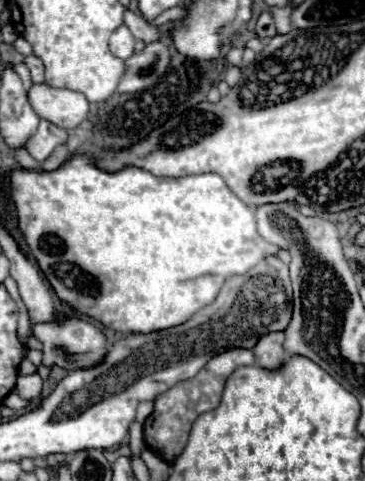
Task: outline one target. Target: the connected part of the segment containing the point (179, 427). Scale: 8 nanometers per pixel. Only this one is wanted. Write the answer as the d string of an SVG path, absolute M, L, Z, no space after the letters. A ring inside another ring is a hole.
M233 348L233 350L227 350L215 358L211 358L203 368L201 372L191 378L191 380L185 380L185 382L179 382L175 384L173 388L169 388L167 392L159 394L155 398L155 410L153 414L145 420L145 426L143 426L143 432L145 432L145 444L151 452L155 452L157 456L161 456L167 464L173 464L177 460L177 456L183 452L185 444L187 444L187 438L189 438L189 430L191 430L191 424L193 420L203 414L203 412L209 412L211 408L217 408L219 406L219 400L221 400L221 394L223 394L223 386L225 386L225 380L229 378L229 374L239 368L239 366L245 366L245 364L255 364L255 356L251 350L243 350L243 348Z

